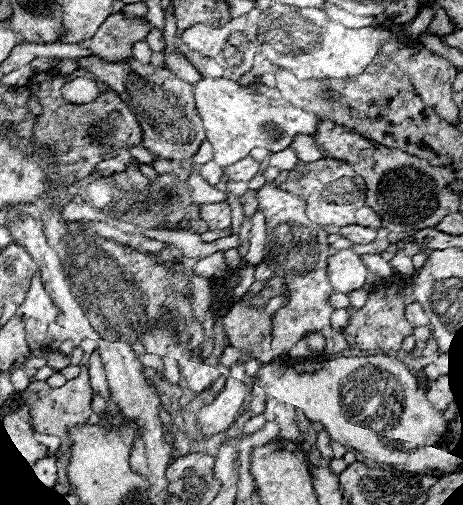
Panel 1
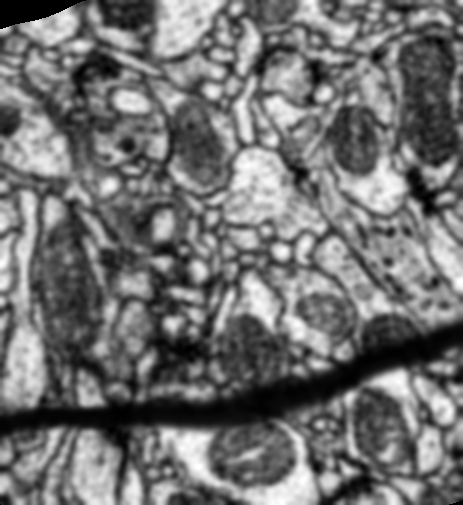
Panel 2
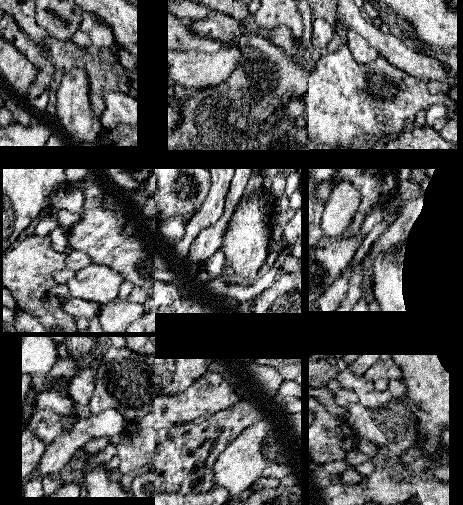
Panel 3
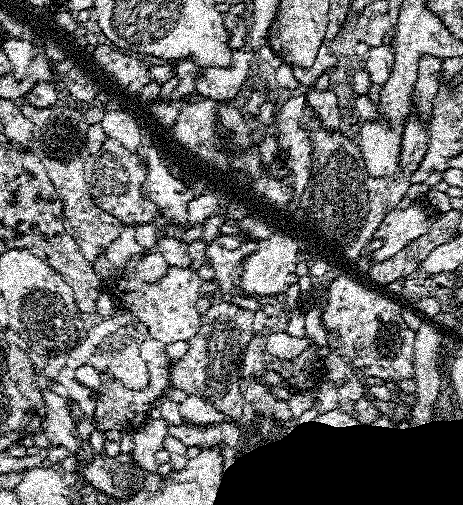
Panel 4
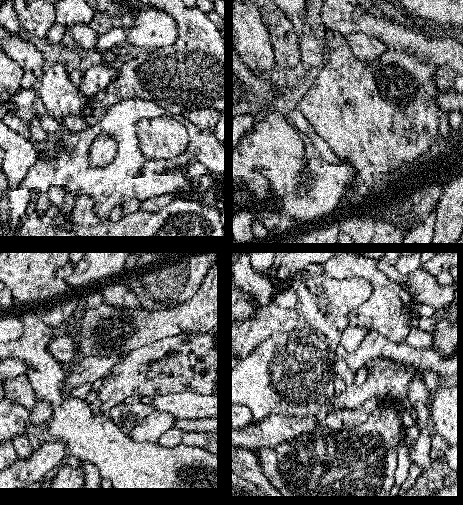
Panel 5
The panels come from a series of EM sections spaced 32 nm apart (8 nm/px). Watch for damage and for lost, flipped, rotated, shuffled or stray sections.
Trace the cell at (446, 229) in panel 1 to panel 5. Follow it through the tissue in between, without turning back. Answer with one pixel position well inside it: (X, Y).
(62, 347)

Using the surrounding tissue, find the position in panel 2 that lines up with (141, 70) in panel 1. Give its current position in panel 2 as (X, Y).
(204, 111)

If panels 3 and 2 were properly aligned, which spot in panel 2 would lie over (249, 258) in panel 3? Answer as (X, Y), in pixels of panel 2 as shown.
(168, 216)

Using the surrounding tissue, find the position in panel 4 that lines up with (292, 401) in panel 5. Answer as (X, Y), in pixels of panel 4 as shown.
(19, 310)

